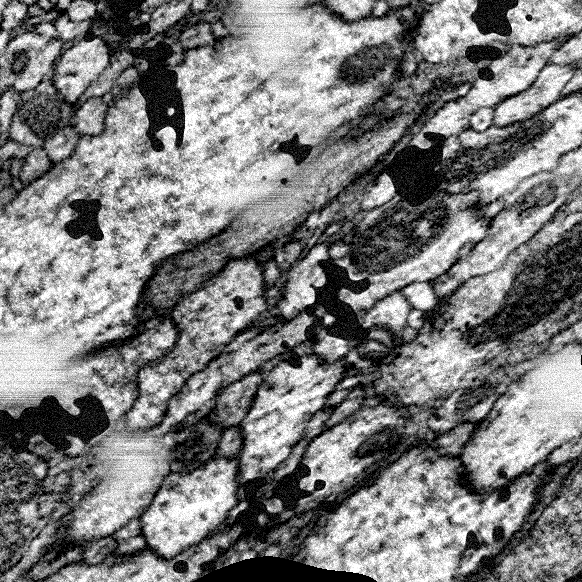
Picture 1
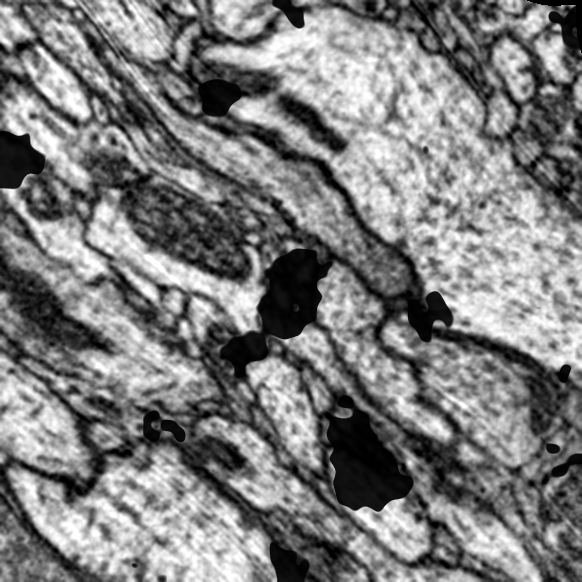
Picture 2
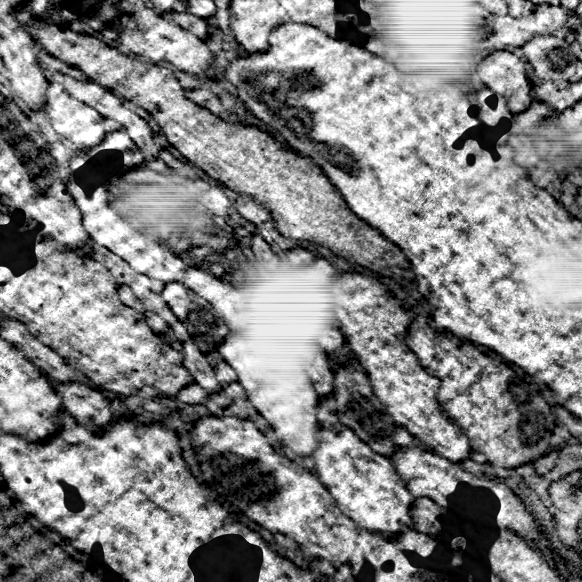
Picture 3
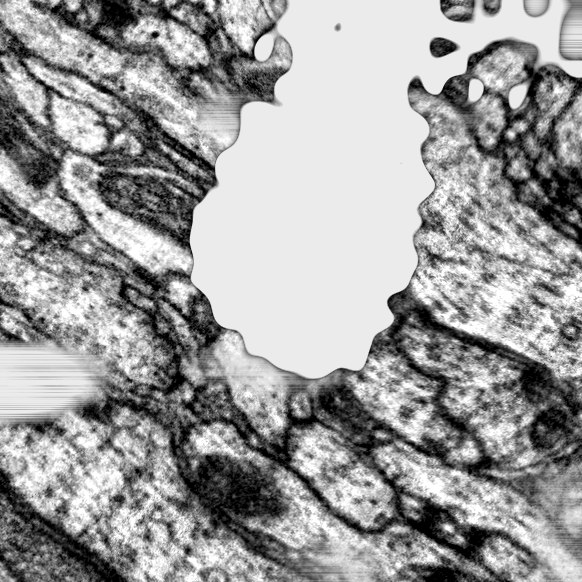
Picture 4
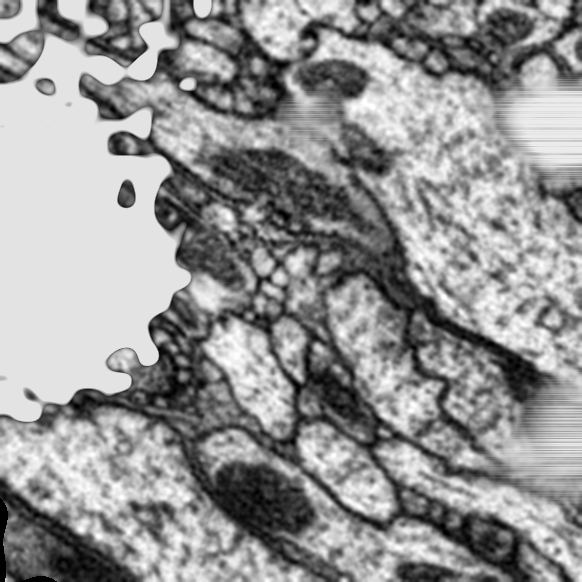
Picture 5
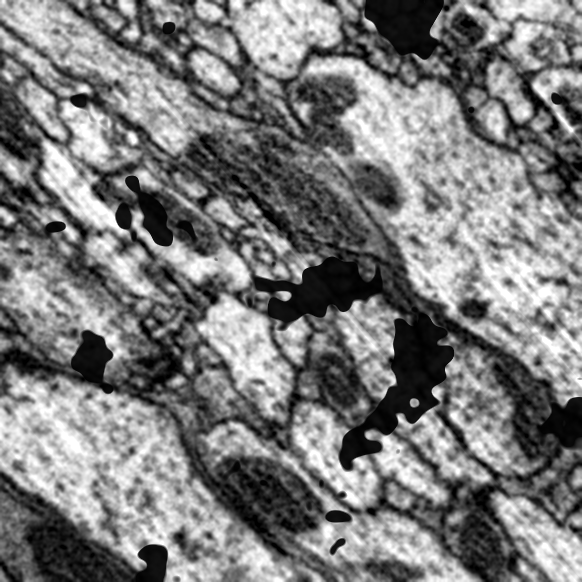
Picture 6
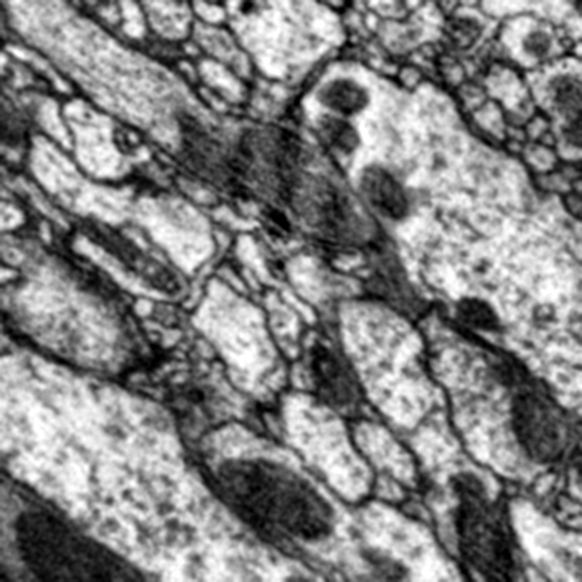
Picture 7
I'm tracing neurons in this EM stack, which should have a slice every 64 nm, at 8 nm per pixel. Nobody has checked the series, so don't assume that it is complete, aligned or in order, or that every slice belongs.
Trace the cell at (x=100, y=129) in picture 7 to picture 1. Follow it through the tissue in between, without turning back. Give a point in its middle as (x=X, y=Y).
(x=546, y=89)

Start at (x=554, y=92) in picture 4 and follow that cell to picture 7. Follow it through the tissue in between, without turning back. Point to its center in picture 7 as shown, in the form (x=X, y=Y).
(x=538, y=127)

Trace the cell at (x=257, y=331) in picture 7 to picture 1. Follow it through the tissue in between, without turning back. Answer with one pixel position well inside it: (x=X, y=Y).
(x=294, y=390)

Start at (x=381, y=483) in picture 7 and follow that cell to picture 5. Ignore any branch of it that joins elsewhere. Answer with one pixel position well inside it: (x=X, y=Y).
(x=416, y=505)

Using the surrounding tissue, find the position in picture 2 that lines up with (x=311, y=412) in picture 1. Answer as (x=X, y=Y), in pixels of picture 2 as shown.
(x=273, y=418)

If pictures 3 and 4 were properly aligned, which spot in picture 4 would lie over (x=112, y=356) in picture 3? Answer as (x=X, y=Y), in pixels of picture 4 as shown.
(x=117, y=353)

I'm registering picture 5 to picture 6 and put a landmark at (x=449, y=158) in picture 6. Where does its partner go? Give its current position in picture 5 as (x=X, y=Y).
(x=464, y=152)

